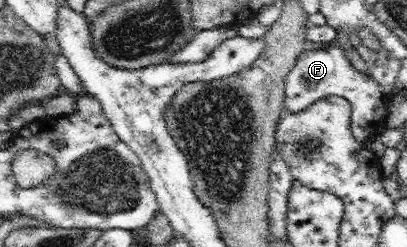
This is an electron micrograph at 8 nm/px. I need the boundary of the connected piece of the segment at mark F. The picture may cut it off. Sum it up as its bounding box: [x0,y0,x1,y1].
[284,46,388,142]

